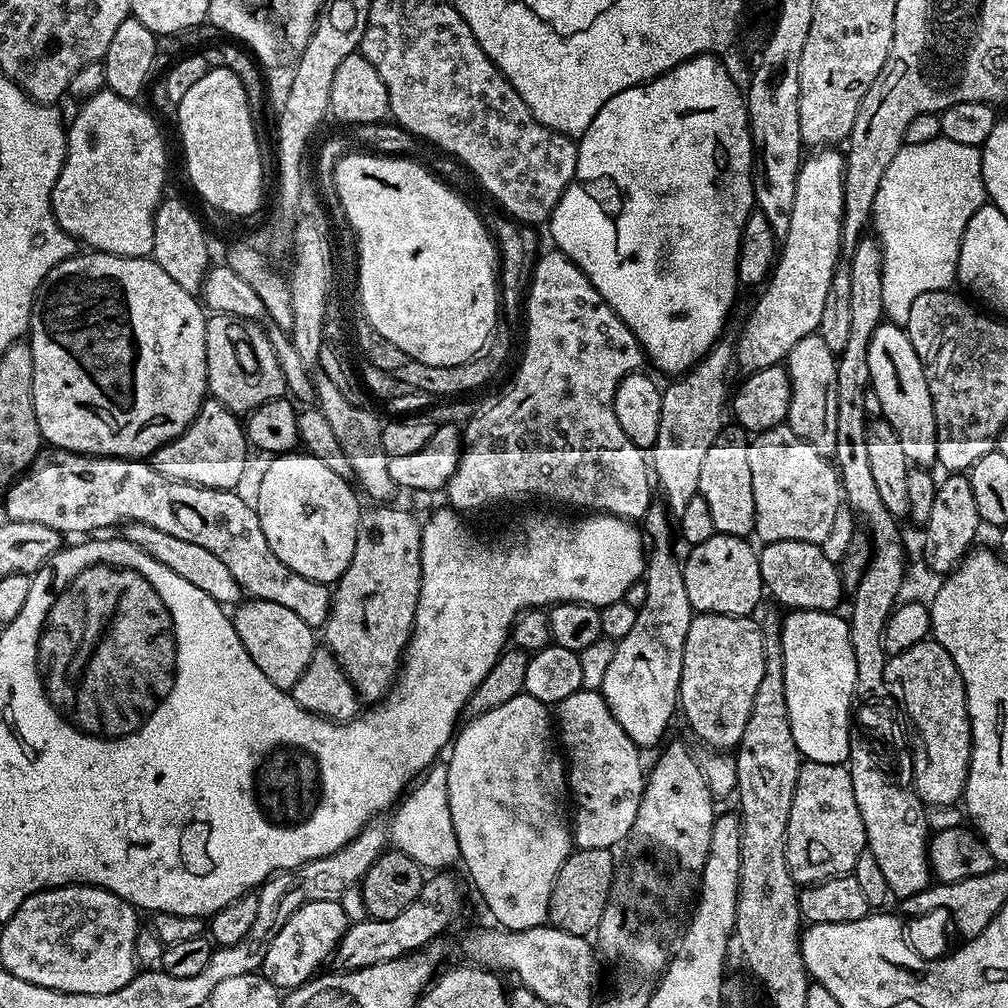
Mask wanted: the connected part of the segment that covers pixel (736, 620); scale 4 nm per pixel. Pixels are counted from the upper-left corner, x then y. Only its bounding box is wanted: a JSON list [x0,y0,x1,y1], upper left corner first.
[679,612,766,750]

